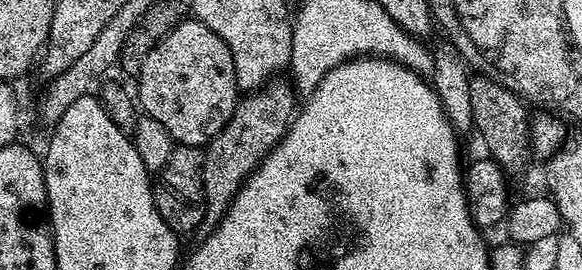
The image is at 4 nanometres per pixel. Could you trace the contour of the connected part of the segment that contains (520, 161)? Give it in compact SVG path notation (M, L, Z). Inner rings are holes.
M477 74L471 78L469 100L472 101L474 129L479 132L492 161L509 176L521 173L531 157L530 119L524 99L492 78Z

